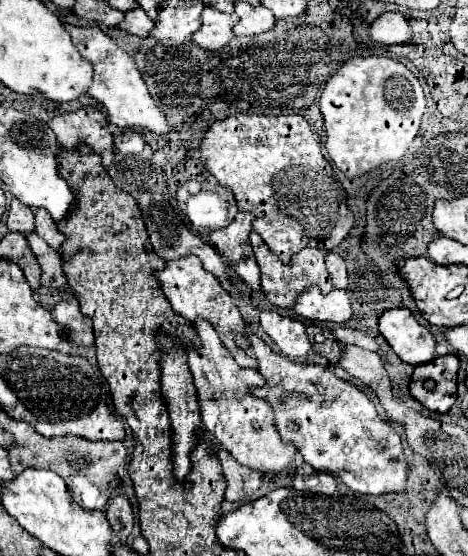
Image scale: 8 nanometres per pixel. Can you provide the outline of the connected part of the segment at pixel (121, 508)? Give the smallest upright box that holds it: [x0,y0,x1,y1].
[107,496,133,540]

